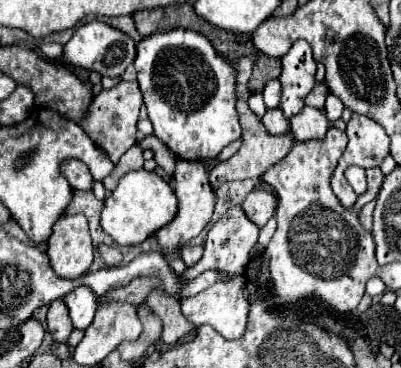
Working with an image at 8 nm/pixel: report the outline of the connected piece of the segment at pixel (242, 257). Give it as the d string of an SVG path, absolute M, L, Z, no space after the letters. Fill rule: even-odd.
M231 207L207 233L205 243L203 243L203 257L189 269L185 269L181 275L177 275L177 279L181 279L183 283L189 279L195 279L197 275L201 275L207 269L219 269L219 271L227 271L227 273L243 273L245 265L249 263L249 251L255 247L259 237L259 227L247 219L247 215L243 213L241 207Z

